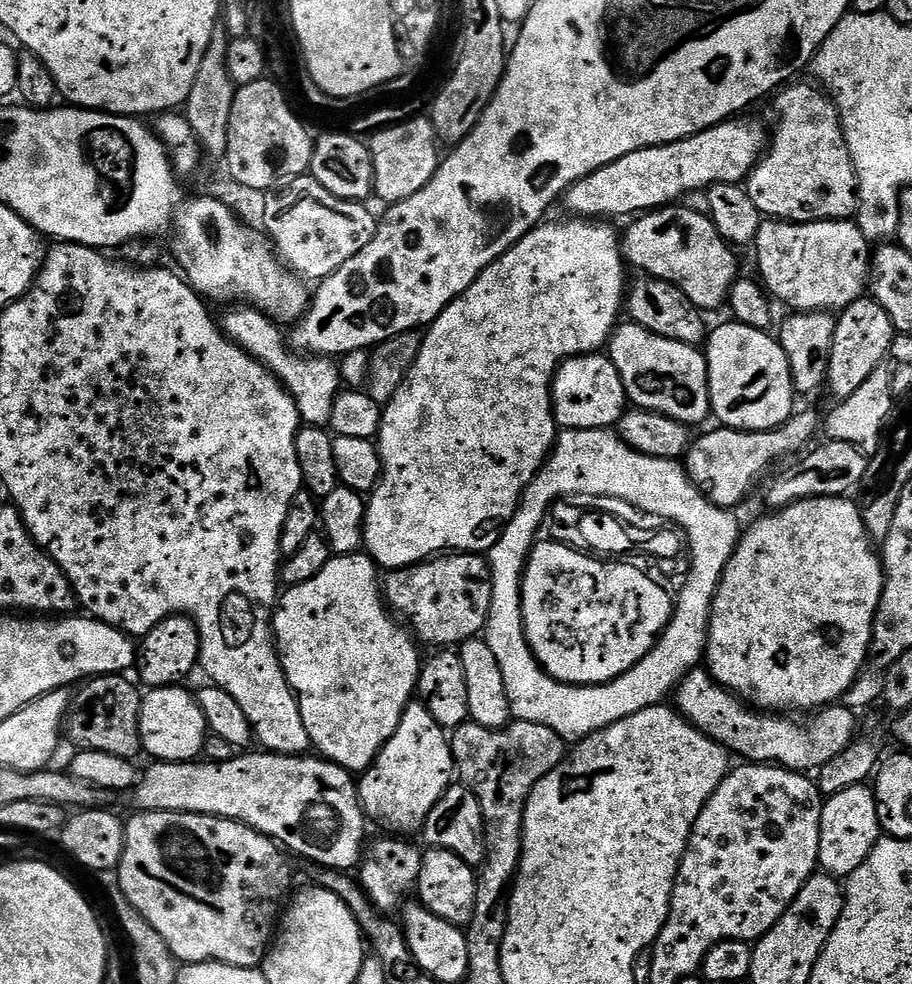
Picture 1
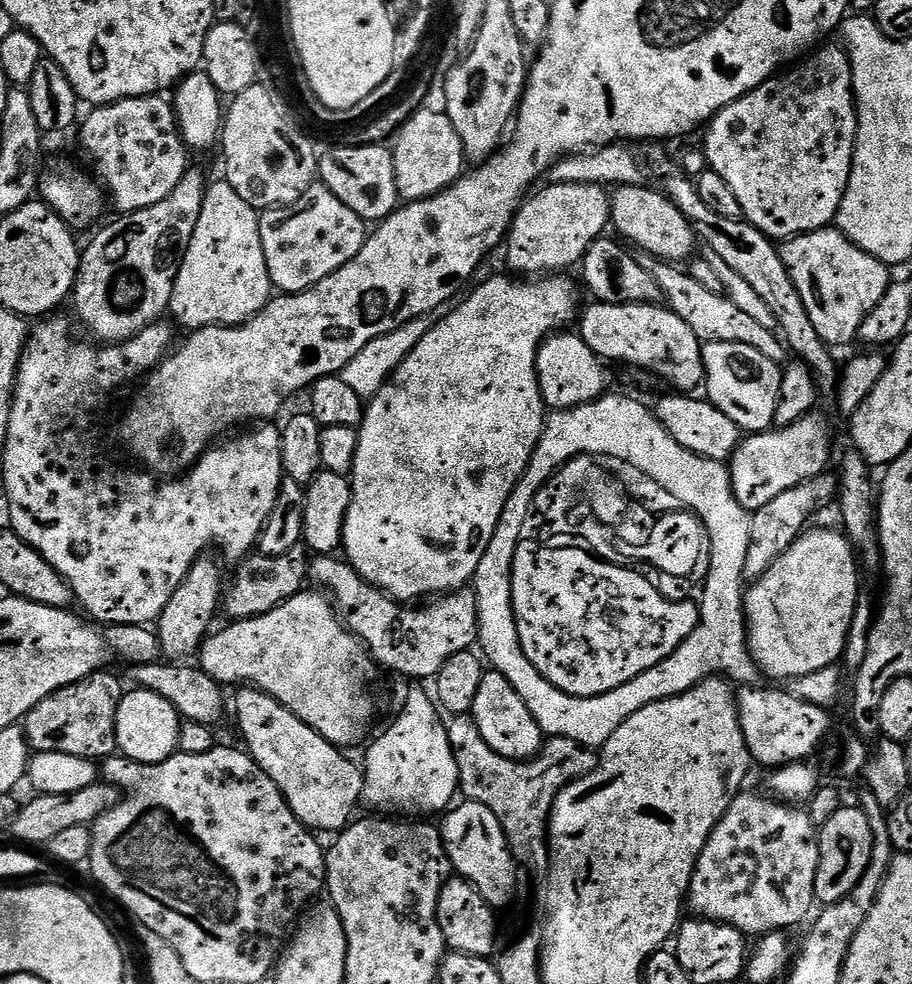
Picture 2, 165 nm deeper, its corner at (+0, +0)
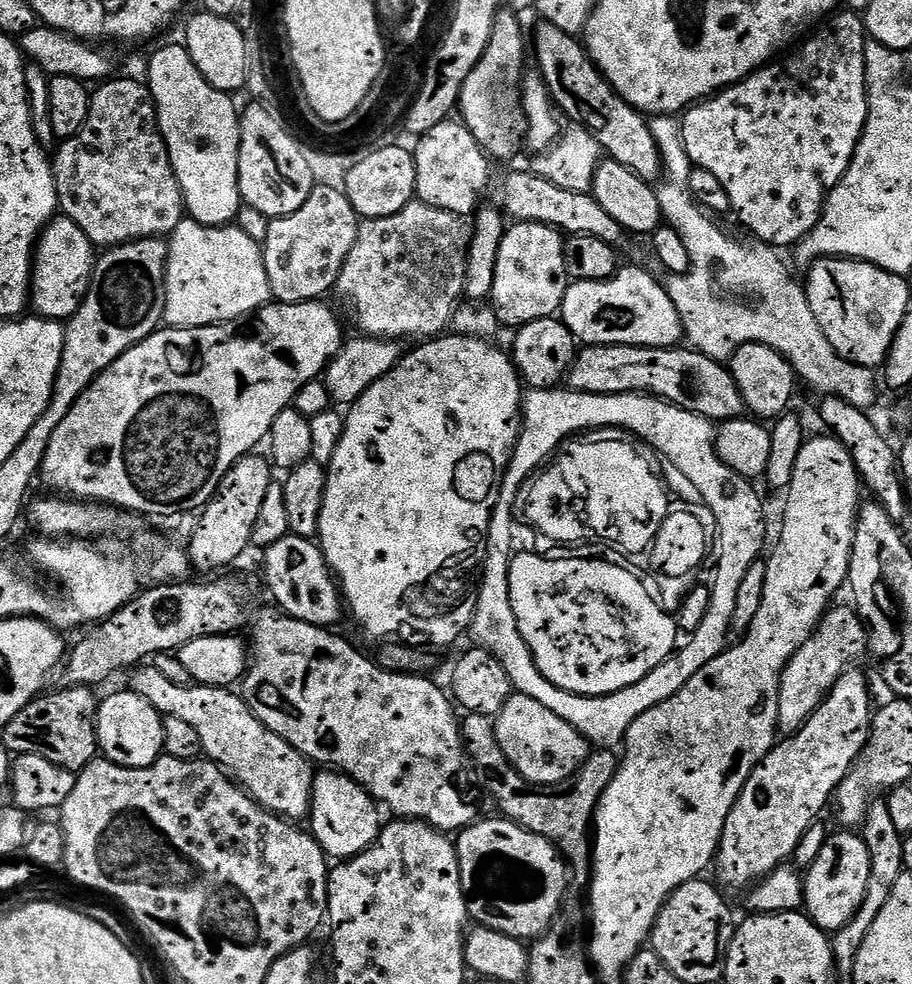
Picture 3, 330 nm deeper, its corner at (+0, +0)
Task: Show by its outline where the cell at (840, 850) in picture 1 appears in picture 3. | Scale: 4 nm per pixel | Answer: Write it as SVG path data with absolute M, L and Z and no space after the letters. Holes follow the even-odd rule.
M852 830L839 831L833 831L829 835L827 842L818 853L818 858L815 858L813 864L806 869L806 875L803 877L803 911L819 928L829 934L835 934L839 928L846 926L846 922L850 922L850 918L854 918L854 914L858 914L870 886L870 850L866 850L863 835Z

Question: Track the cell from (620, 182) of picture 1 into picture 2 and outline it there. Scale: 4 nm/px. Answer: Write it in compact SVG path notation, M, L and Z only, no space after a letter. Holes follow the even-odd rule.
M552 182L548 186L521 203L506 237L511 271L528 278L560 274L575 264L577 267L593 242L605 235L604 227L609 227L612 218L610 192L605 185Z

